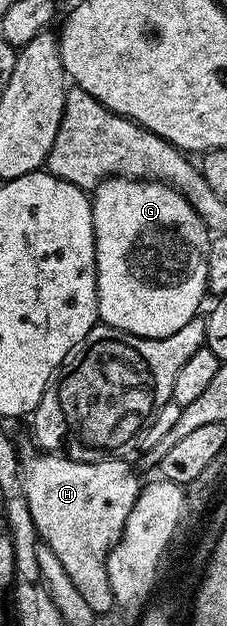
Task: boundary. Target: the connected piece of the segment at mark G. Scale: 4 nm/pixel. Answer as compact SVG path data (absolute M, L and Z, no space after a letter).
M114 177L105 179L92 192L93 224L95 225L95 265L97 266L97 314L100 322L106 327L114 327L120 331L126 331L139 337L148 339L162 339L178 329L183 329L187 321L198 318L201 307L201 298L207 295L207 253L211 232L205 226L205 222L199 217L199 213L192 205L181 196L175 188L167 183L154 183L143 179L122 179Z

